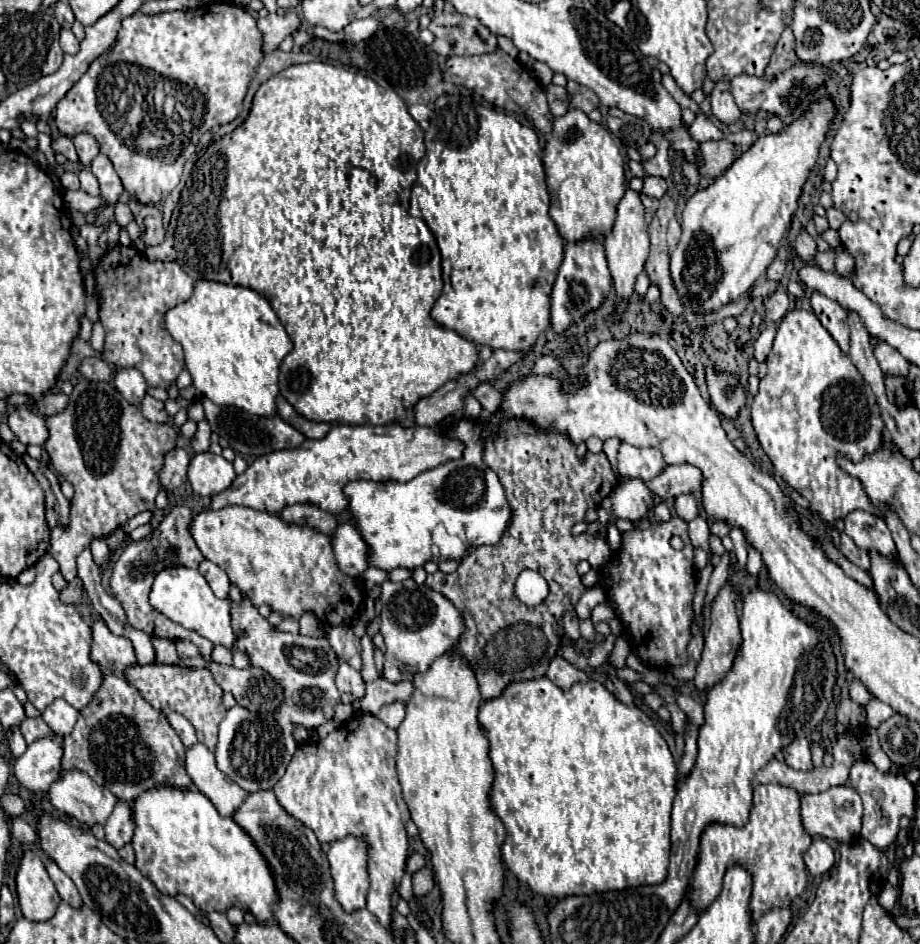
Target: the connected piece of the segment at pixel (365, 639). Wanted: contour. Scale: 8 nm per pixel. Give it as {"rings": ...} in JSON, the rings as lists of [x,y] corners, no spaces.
{"rings":[[[368,632],[360,638],[360,644],[362,644],[362,670],[360,670],[362,672],[362,678],[366,682],[376,680],[380,674],[378,674],[378,670],[374,666],[374,642],[368,636]]]}

